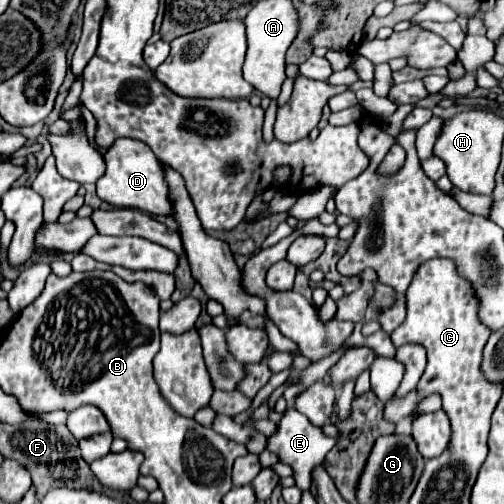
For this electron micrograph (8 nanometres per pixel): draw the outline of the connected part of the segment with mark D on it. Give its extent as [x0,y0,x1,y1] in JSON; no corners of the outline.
[98,139,174,215]

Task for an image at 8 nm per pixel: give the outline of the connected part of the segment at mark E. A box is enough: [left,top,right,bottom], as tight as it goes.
[268,407,336,491]

